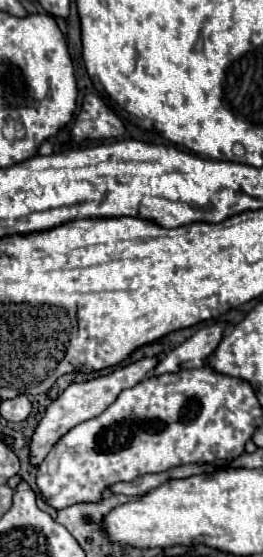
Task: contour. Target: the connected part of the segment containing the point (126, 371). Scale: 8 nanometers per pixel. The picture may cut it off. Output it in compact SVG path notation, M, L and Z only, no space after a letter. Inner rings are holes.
M145 357L145 359L139 359L139 361L133 361L133 363L127 363L127 365L121 365L117 367L115 371L111 371L109 375L101 375L101 377L95 377L91 381L81 381L81 383L71 383L47 409L45 417L41 419L39 427L35 429L33 433L33 441L31 441L31 463L33 465L39 465L47 453L51 451L51 447L69 431L73 429L75 425L87 421L87 419L93 419L97 415L101 415L117 397L123 389L129 389L129 387L135 387L139 381L143 381L159 363L159 357Z

